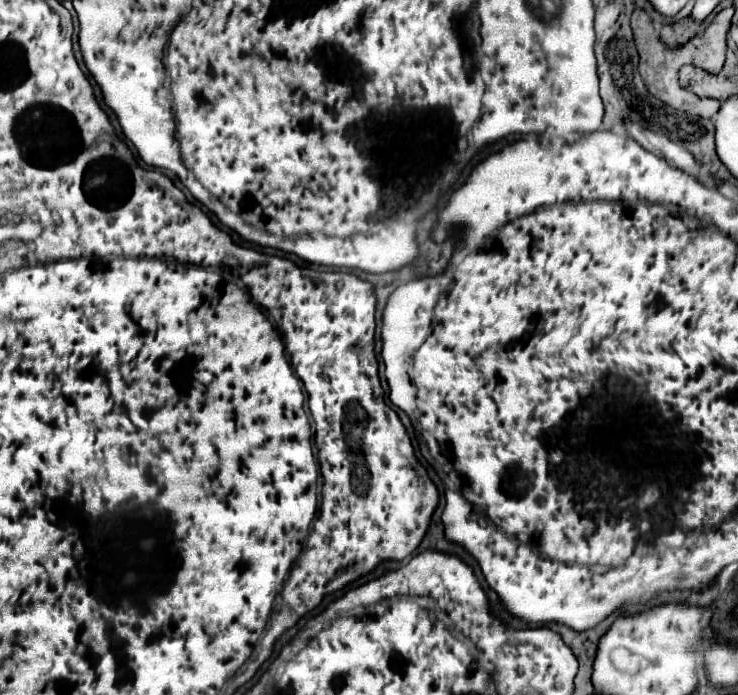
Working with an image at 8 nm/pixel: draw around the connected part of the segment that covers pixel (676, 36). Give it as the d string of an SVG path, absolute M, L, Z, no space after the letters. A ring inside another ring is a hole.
M687 16L687 18L679 20L679 22L663 24L663 28L661 28L661 40L665 44L669 44L669 46L671 44L679 46L679 44L685 44L689 38L693 38L697 34L697 28L699 28L699 24L691 16Z

